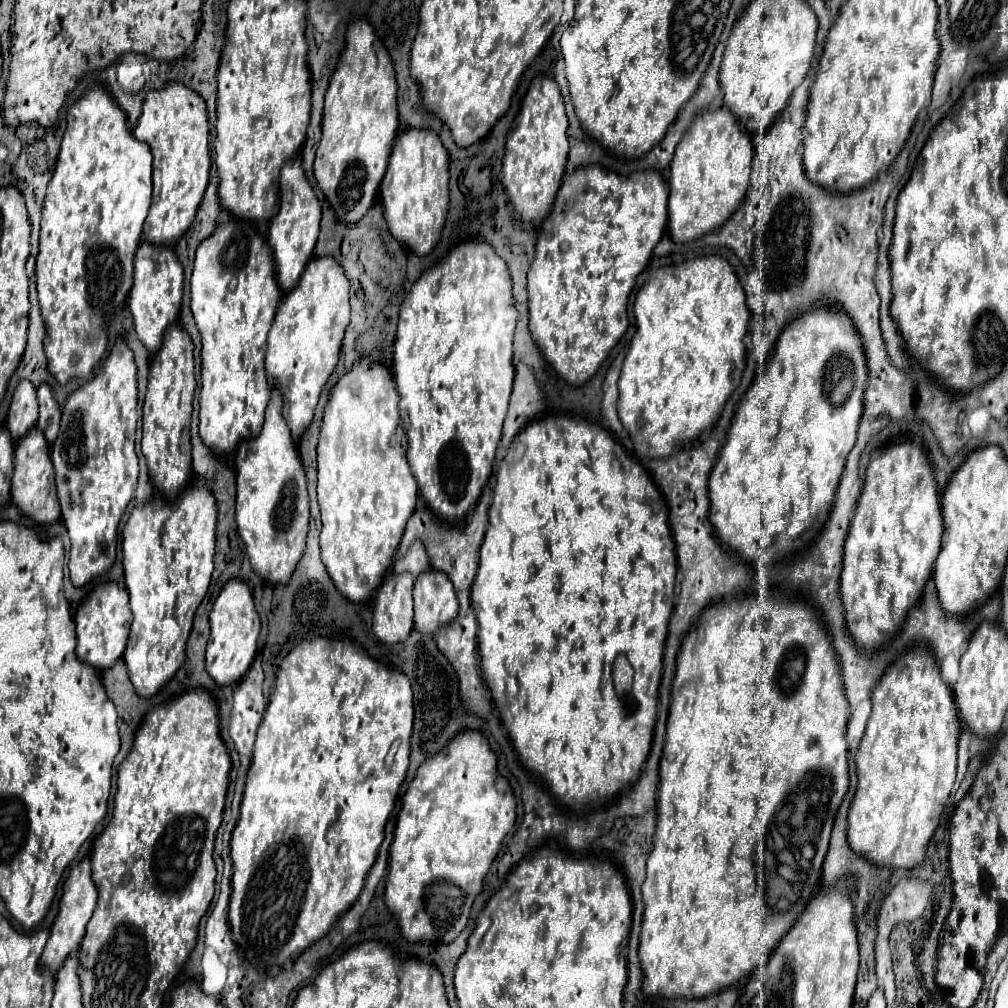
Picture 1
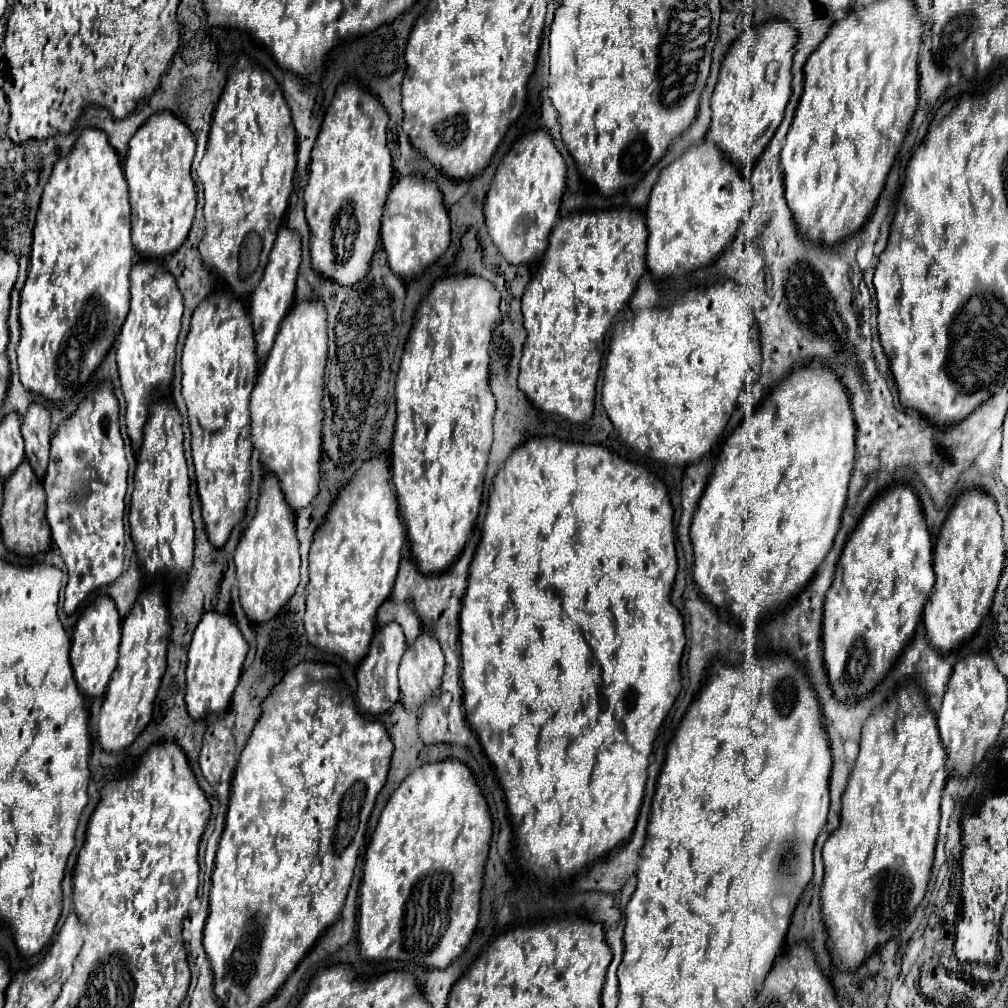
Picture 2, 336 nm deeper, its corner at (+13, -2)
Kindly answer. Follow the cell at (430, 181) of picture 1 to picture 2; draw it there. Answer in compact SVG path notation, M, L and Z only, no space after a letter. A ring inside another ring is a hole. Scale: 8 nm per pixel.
M420 174L398 176L382 212L380 238L392 272L402 278L414 278L422 274L428 264L436 262L450 244L450 222L438 184Z

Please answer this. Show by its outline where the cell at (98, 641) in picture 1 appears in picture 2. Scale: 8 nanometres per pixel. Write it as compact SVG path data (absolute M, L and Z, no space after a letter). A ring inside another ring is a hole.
M98 596L80 616L72 636L70 664L74 672L76 686L84 692L84 696L102 696L118 660L118 644L120 644L120 614L116 604L108 596Z

